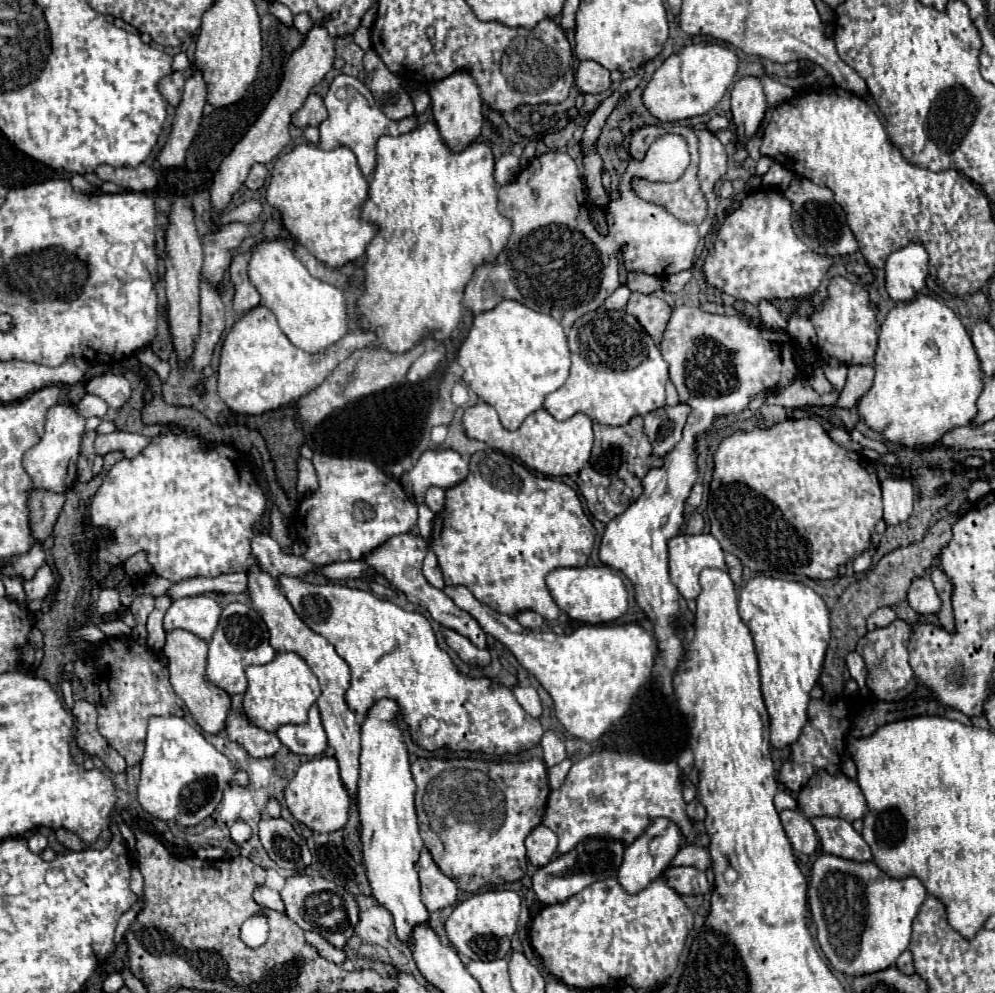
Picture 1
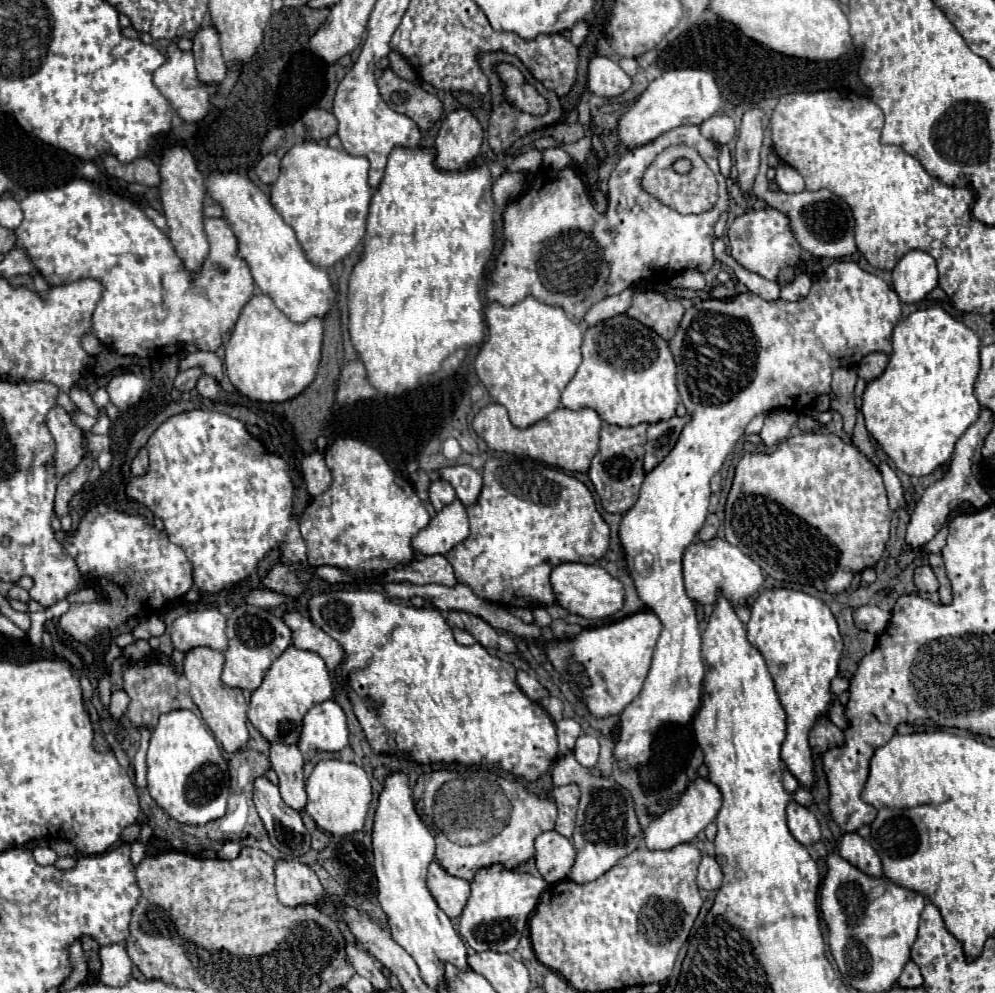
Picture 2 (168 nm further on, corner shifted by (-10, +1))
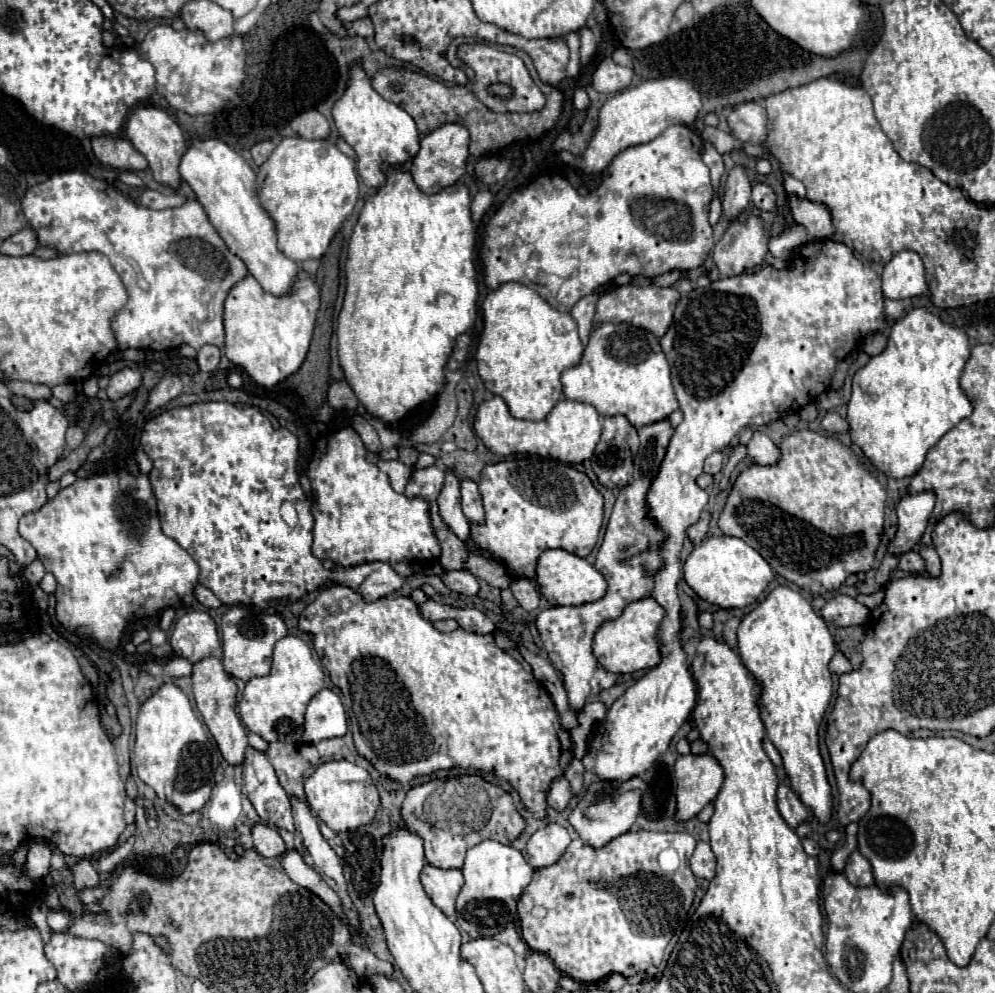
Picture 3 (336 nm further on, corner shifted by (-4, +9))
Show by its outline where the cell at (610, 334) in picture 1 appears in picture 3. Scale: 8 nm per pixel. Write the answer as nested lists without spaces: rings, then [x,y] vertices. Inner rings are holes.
[[[601,324],[593,330],[581,364],[565,370],[561,382],[565,398],[587,402],[601,416],[625,416],[635,428],[661,422],[679,408],[659,340],[651,332],[627,324]]]

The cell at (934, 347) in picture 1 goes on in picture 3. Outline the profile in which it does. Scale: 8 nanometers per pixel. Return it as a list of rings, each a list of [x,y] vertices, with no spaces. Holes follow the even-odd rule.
[[[915,308],[891,326],[887,348],[871,356],[853,376],[853,394],[847,404],[849,434],[855,446],[863,450],[869,462],[889,478],[913,476],[929,448],[933,448],[951,428],[973,412],[973,406],[959,386],[959,376],[969,360],[969,338],[961,328],[943,324],[925,308]]]

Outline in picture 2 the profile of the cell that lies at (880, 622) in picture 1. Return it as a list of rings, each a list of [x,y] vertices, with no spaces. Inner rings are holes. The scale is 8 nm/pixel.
[[[859,606],[855,610],[855,624],[857,628],[863,628],[875,636],[883,634],[887,624],[891,620],[891,612],[881,610],[877,606]]]

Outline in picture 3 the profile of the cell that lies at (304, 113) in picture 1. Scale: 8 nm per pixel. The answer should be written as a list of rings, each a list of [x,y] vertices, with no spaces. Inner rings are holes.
[[[307,110],[297,118],[293,118],[291,128],[305,140],[321,140],[329,136],[329,122],[317,110]]]

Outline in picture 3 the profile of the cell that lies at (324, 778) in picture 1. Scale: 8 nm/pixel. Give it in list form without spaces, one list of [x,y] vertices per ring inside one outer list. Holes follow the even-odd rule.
[[[347,760],[321,764],[313,772],[313,776],[309,776],[305,780],[305,794],[307,794],[307,802],[313,810],[313,814],[319,816],[337,834],[371,824],[375,818],[375,812],[381,806],[379,792],[375,788],[369,772]],[[369,784],[371,784],[371,788],[369,788]]]

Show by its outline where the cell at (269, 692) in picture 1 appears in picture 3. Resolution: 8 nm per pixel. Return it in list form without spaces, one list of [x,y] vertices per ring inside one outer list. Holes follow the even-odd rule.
[[[285,636],[275,644],[273,668],[267,676],[247,682],[237,704],[243,724],[259,734],[265,742],[293,742],[299,744],[303,736],[303,714],[309,700],[323,690],[325,674],[321,664],[313,658],[311,648],[297,636]]]

